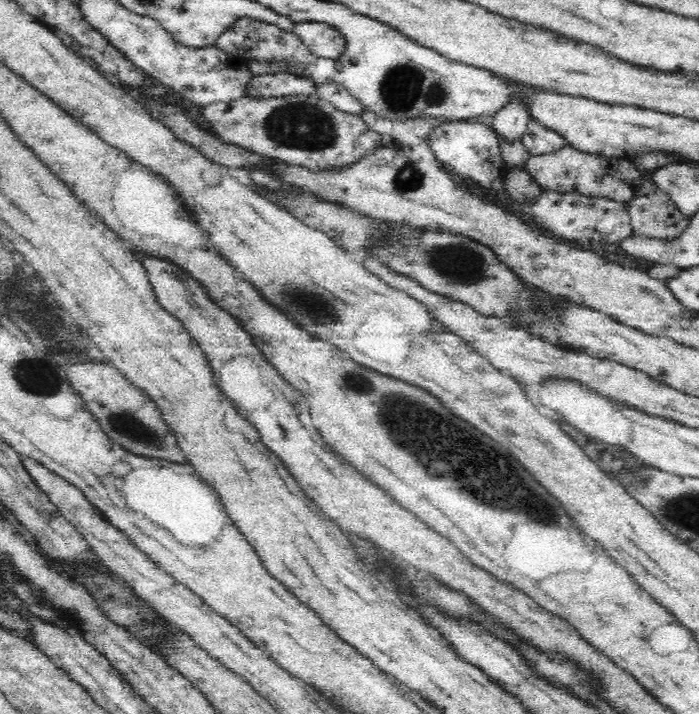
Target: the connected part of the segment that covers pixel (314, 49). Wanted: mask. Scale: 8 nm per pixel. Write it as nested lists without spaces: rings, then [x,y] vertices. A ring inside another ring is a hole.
[[[299,22],[294,26],[296,34],[312,54],[320,58],[337,59],[346,52],[344,36],[331,25],[320,22]]]

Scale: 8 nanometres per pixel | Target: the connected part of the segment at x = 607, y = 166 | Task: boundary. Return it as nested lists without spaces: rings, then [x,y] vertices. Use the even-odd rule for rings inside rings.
[[[570,144],[556,152],[531,156],[524,168],[544,190],[561,193],[576,191],[583,195],[604,197],[612,205],[627,203],[639,185],[651,177],[651,174],[640,174],[633,161],[593,156],[572,148]]]

